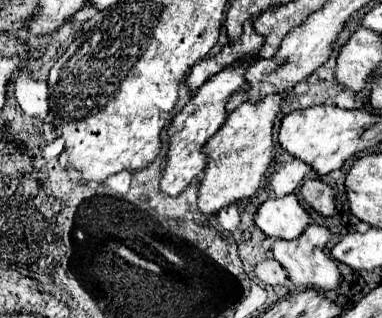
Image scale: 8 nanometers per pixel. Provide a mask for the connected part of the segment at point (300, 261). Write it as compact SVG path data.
M308 225L304 229L304 233L298 239L292 241L284 241L284 239L276 239L272 245L272 257L286 269L288 279L292 281L294 287L304 289L304 287L312 287L312 289L320 289L320 291L330 291L336 289L340 283L340 271L336 267L336 263L324 253L324 247L330 239L330 231L326 227L320 225Z

